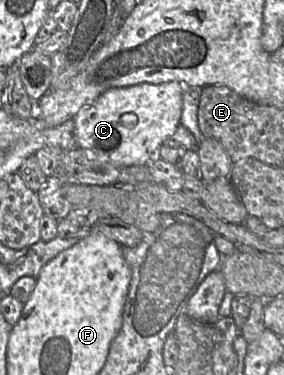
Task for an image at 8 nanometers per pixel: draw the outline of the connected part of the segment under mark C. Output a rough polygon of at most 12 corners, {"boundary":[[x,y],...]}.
{"boundary":[[179,82],[111,88],[74,116],[78,148],[117,167],[181,125]]}

